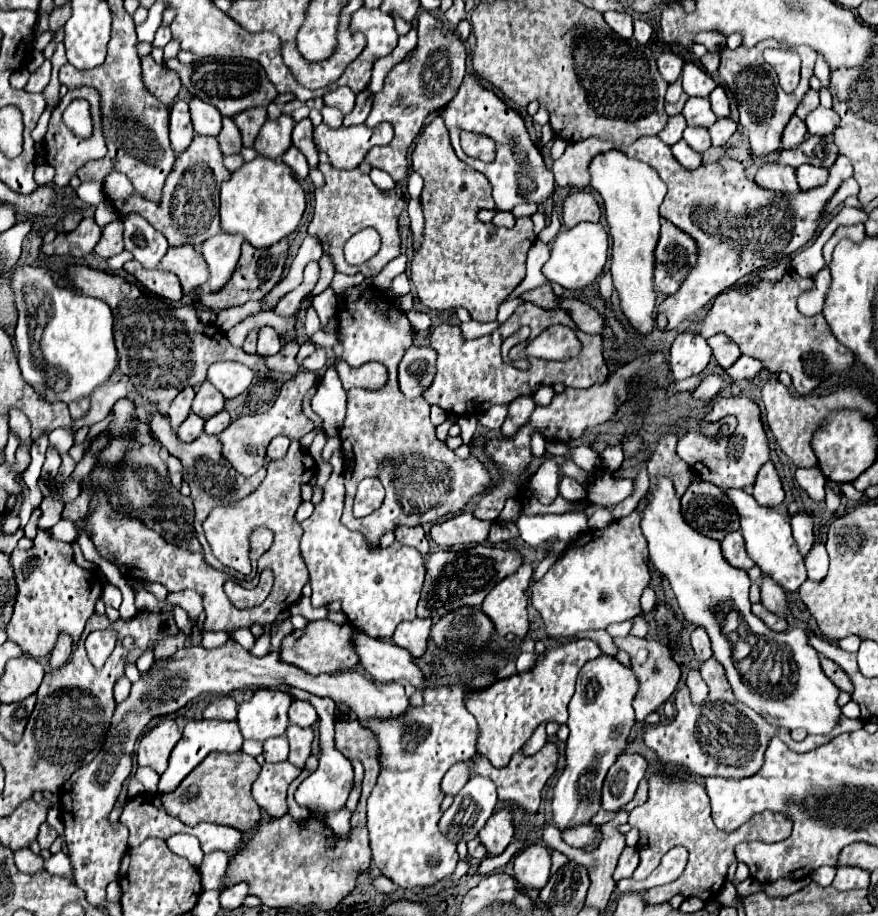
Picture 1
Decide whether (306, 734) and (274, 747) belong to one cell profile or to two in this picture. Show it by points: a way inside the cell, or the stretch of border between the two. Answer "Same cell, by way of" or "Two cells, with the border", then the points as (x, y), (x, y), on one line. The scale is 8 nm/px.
Two cells, with the border (284, 735), (286, 736), (286, 739), (288, 740), (290, 746), (290, 752), (287, 761)

